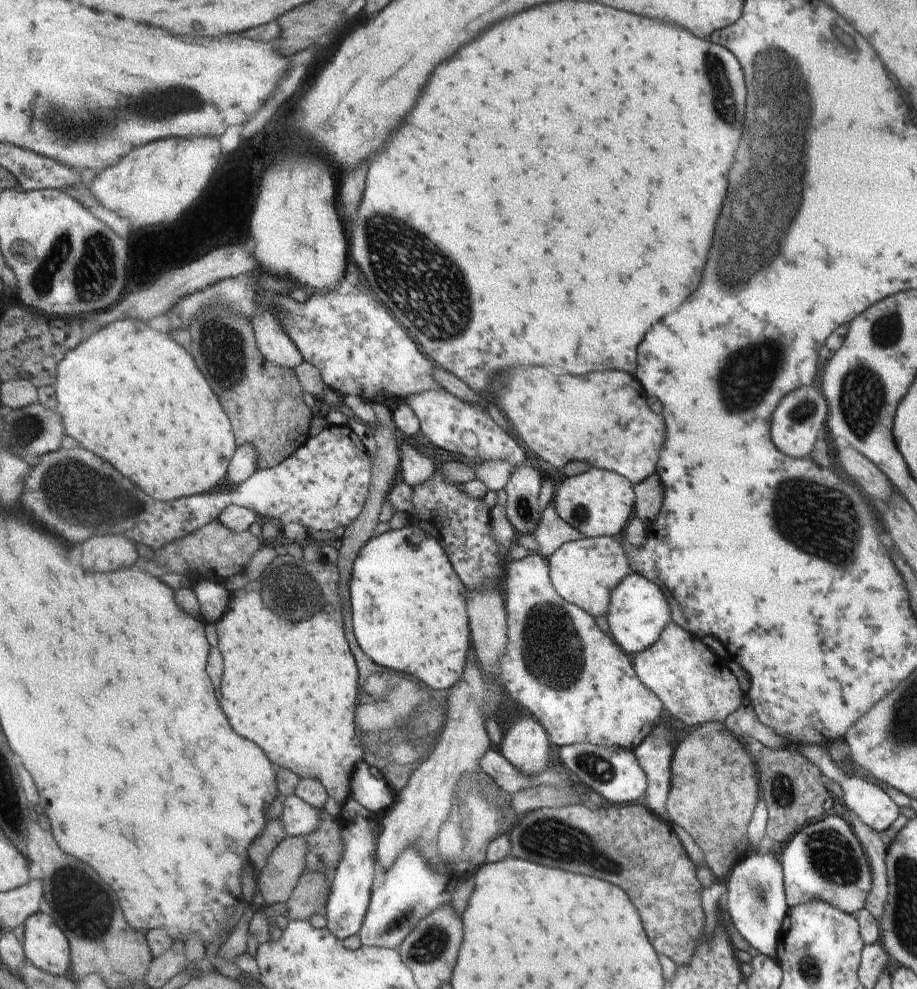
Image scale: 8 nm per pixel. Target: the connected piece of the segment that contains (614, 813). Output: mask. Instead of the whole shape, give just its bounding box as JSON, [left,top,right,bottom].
[511,803,703,966]

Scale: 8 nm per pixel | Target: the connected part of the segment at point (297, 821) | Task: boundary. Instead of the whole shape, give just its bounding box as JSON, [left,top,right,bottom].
[281,795,322,836]

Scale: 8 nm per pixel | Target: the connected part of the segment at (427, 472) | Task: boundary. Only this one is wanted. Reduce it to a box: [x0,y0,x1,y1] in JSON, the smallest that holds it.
[398,440,437,488]

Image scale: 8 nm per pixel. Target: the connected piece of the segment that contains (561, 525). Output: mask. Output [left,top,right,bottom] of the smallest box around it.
[533,501,585,558]

